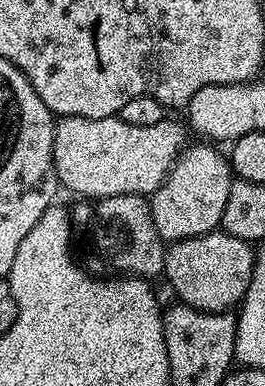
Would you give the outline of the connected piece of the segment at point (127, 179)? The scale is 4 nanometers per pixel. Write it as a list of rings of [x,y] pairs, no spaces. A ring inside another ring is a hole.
[[[117,115],[95,119],[61,116],[54,124],[52,141],[52,161],[59,184],[91,201],[117,195],[149,197],[168,177],[187,146],[187,128],[183,127],[173,117],[162,119],[156,125],[128,125],[128,121]]]

